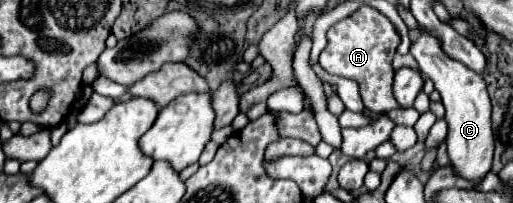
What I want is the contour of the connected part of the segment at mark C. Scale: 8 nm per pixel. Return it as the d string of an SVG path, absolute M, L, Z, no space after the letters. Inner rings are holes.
M421 32L421 38L411 46L411 56L417 60L423 76L429 76L435 84L435 90L441 94L445 106L445 122L449 126L447 150L453 172L469 182L479 184L493 164L493 130L491 130L491 102L487 96L485 82L481 74L471 72L467 66L451 60L439 48L439 40Z

